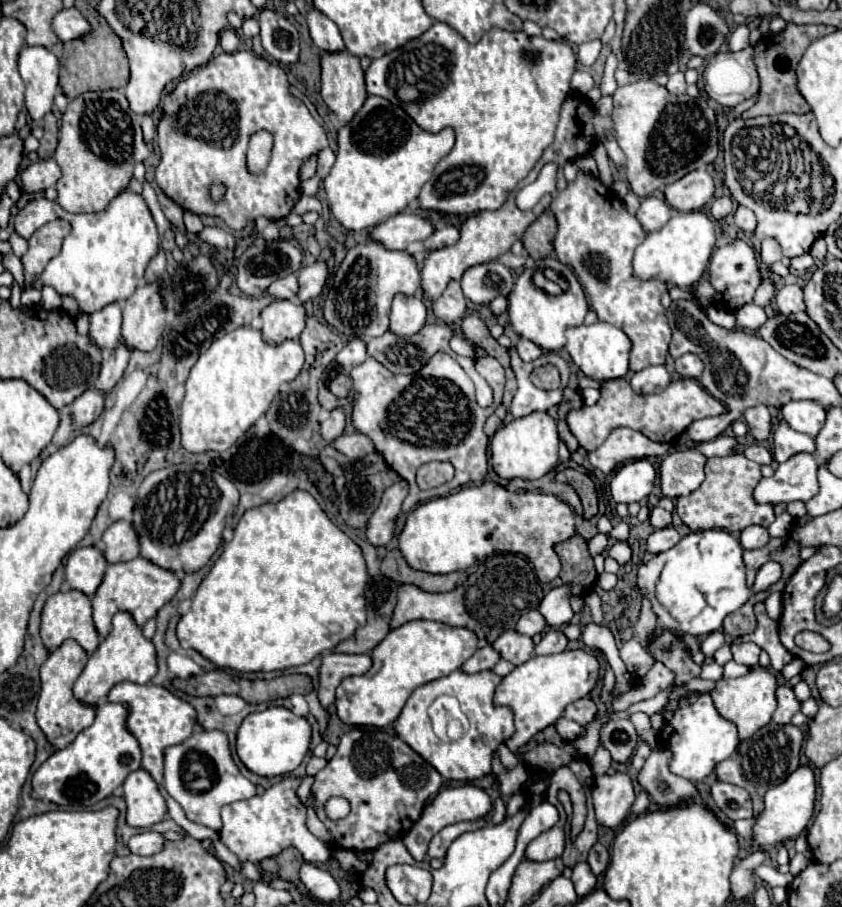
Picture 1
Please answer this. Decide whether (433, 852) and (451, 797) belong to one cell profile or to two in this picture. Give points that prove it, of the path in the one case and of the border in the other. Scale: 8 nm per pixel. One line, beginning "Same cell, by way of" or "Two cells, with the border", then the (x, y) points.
Two cells, with the border (428, 859), (427, 851), (430, 840), (442, 828), (456, 822), (474, 821), (483, 817), (488, 818)

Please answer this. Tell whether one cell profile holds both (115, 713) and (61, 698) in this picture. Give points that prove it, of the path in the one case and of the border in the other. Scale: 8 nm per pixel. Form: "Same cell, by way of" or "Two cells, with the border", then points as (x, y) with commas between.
Two cells, with the border (55, 751), (63, 750), (66, 746), (69, 746), (84, 728), (88, 728), (88, 726), (94, 723), (95, 707)

